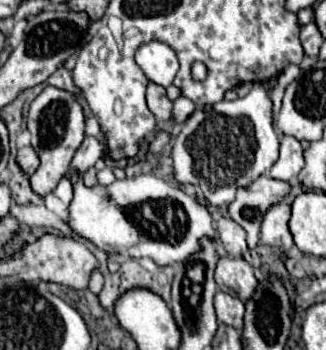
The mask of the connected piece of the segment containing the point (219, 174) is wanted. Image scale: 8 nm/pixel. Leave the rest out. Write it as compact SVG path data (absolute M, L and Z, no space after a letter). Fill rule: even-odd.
M255 84L243 98L197 108L173 144L177 182L197 186L205 200L215 206L229 204L235 190L267 172L277 156L279 136L273 126L273 102L263 84Z

